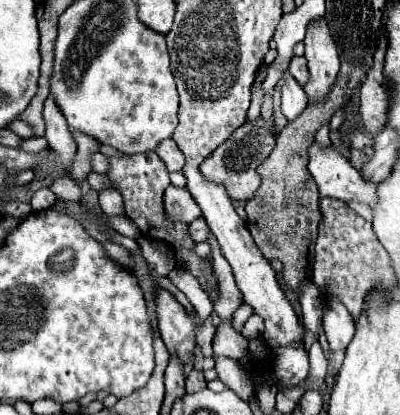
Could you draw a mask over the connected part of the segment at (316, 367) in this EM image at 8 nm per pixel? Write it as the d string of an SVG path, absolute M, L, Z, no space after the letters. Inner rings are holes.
M314 342L308 352L310 352L310 378L314 378L314 384L310 388L314 390L314 388L320 388L324 384L324 374L326 374L328 360L326 360L318 342Z

